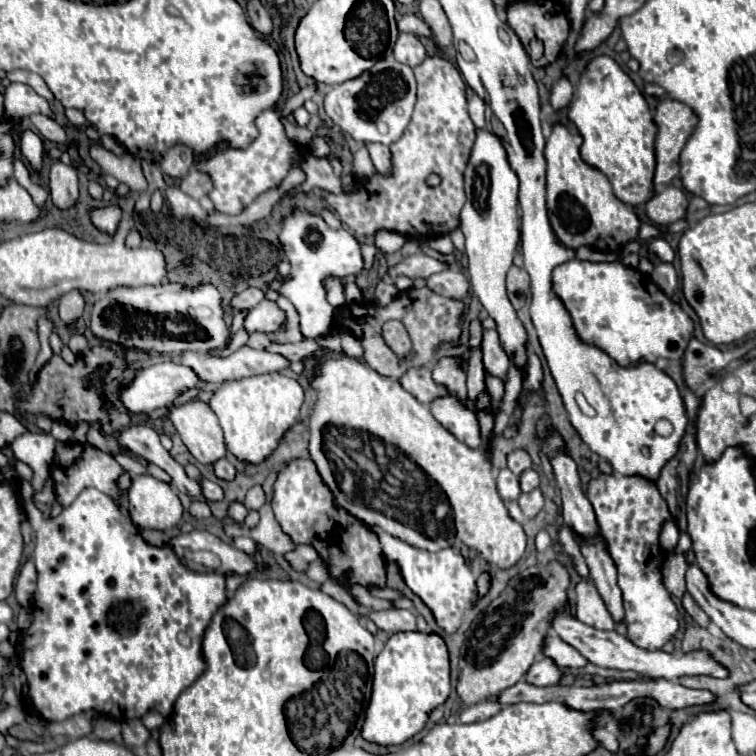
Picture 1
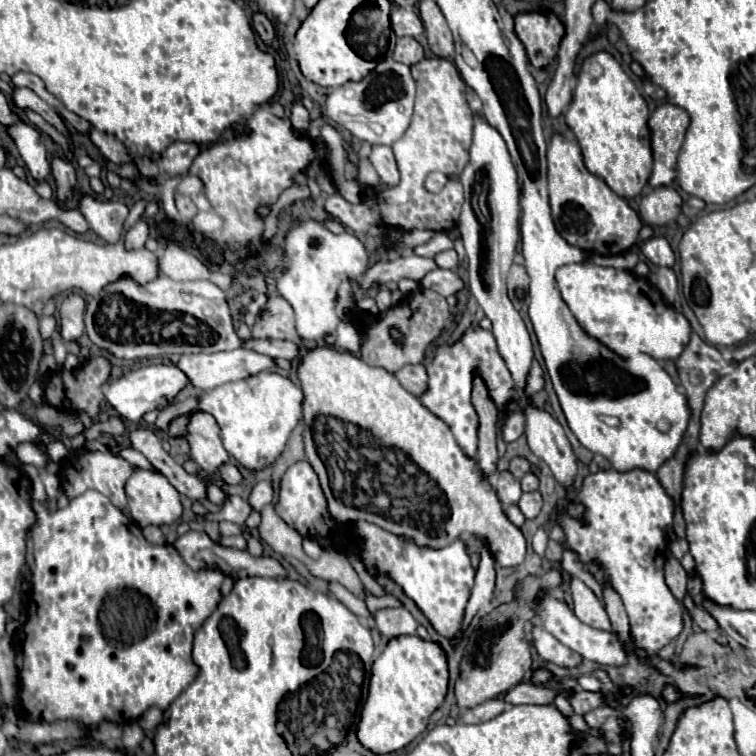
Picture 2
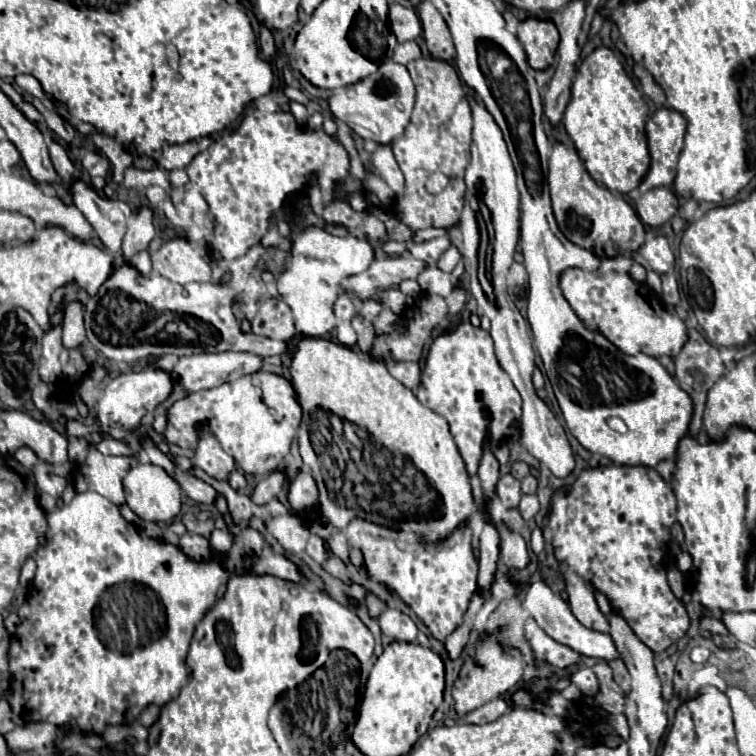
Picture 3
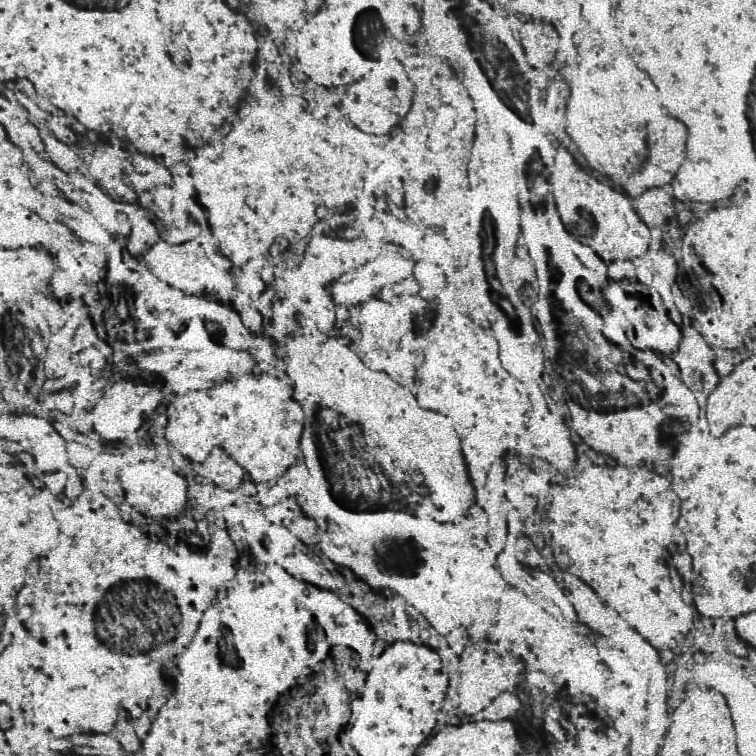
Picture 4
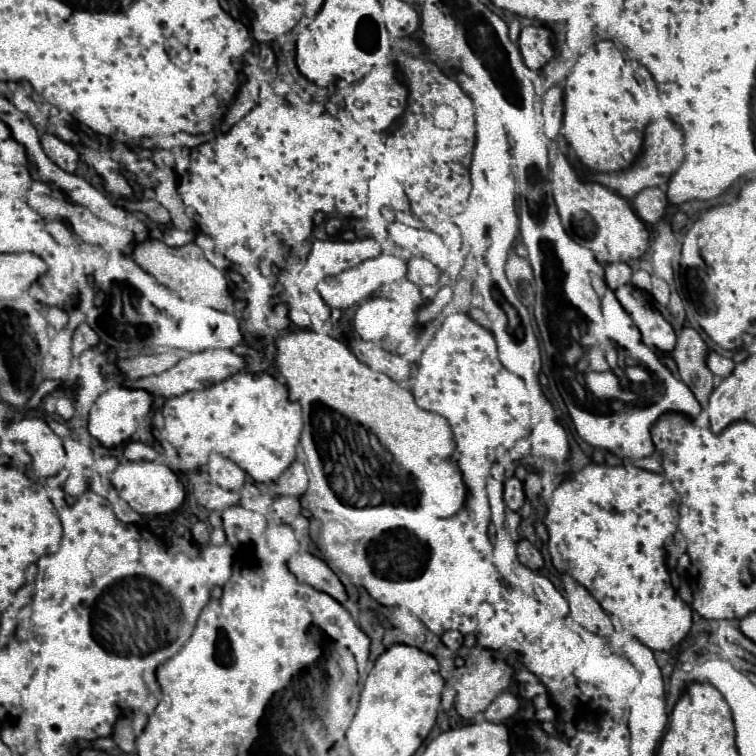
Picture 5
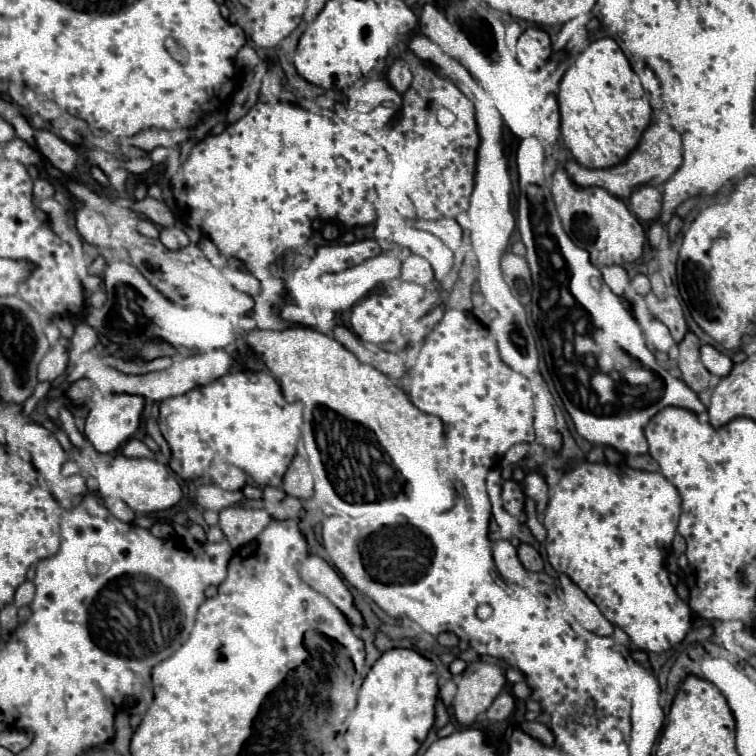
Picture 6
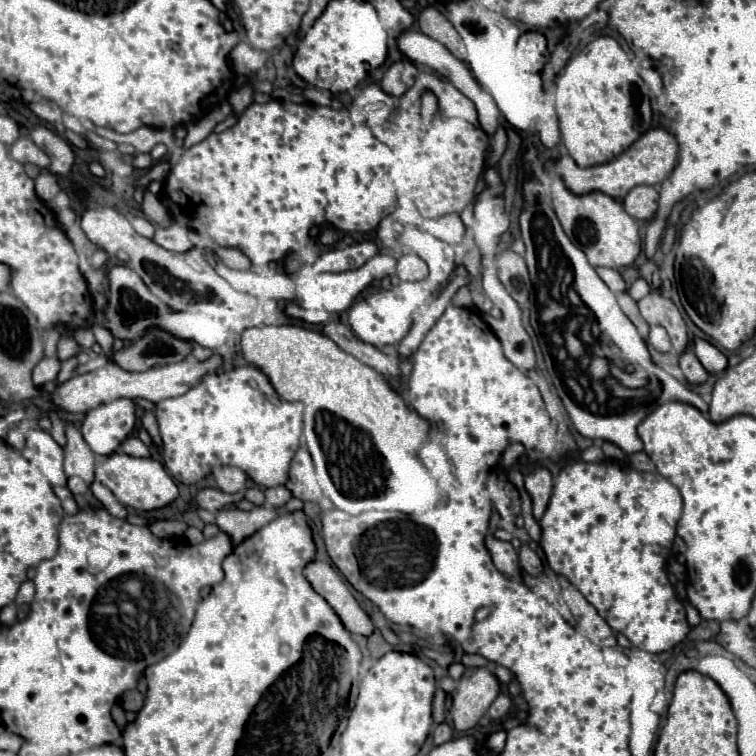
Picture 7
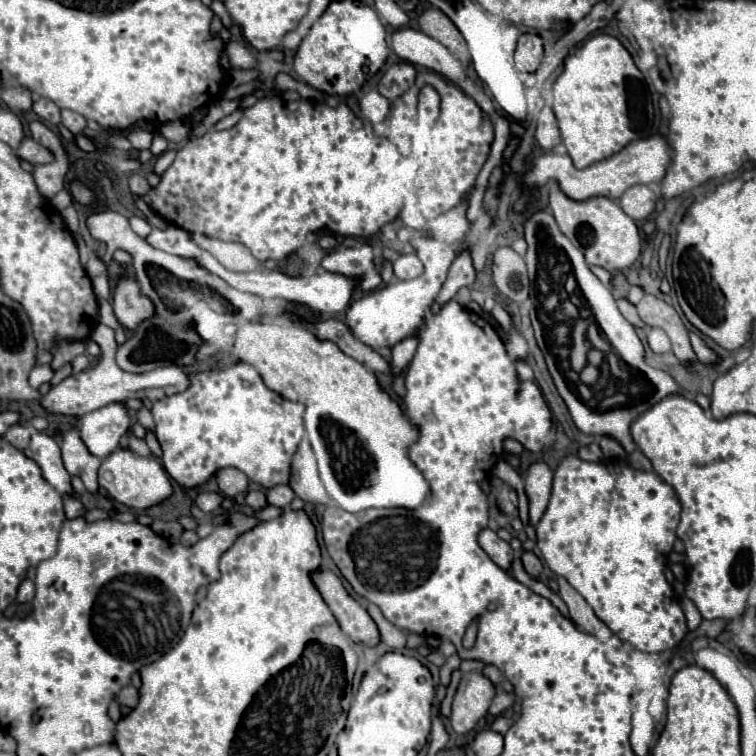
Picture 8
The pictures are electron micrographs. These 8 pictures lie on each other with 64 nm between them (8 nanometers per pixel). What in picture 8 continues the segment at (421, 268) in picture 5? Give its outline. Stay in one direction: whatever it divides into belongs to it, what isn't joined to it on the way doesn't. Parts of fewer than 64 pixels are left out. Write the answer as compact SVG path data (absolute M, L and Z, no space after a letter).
M402 254L398 256L398 260L394 262L394 276L398 280L410 280L420 276L420 272L424 270L422 262L418 260L416 254Z

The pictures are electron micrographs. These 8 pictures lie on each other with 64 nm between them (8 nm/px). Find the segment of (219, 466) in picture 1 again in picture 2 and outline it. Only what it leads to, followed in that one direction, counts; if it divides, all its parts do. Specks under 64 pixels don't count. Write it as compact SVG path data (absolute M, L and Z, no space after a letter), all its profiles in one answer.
M224 464L224 468L220 468L220 478L230 486L242 484L242 474L234 464Z

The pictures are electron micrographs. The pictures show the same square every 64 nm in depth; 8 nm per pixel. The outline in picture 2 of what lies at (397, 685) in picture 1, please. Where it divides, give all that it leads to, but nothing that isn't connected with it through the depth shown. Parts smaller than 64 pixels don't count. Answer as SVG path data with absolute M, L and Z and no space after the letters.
M418 636L392 638L373 663L368 698L358 724L358 740L374 754L392 754L420 736L432 712L442 704L448 690L448 664L444 650Z

